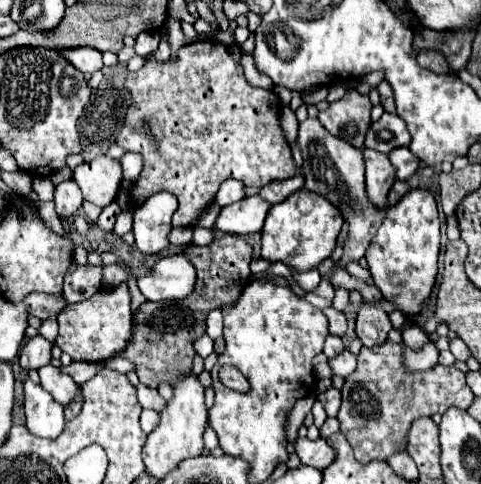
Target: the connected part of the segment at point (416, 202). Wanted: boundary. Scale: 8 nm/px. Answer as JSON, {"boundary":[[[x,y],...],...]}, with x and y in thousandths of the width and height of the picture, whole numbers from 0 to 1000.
{"boundary":[[[865,386],[852,390],[823,424],[802,432],[802,448],[761,519],[761,539],[794,614],[819,622],[836,647],[861,651],[873,643],[873,630],[894,614],[902,593],[911,568],[911,523],[915,452],[906,415],[894,395]]]}

